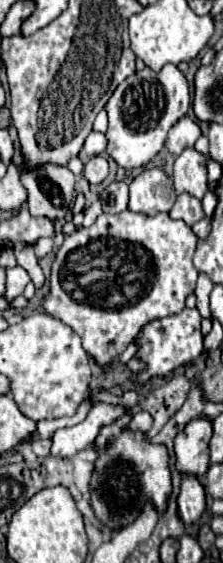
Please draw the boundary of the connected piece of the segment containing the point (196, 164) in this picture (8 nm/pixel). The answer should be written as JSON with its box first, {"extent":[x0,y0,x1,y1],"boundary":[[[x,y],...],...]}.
{"extent":[173,148,207,198],"boundary":[[[185,148],[175,158],[173,182],[177,194],[189,192],[195,198],[203,198],[207,192],[207,158],[195,148]]]}

